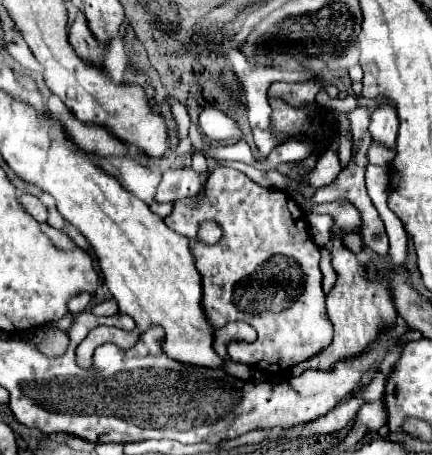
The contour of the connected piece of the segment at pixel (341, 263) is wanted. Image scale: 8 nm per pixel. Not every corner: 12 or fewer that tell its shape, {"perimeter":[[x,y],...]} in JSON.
{"perimeter":[[333,233],[337,283],[327,293],[333,343],[291,367],[331,371],[369,351],[397,311]]}

